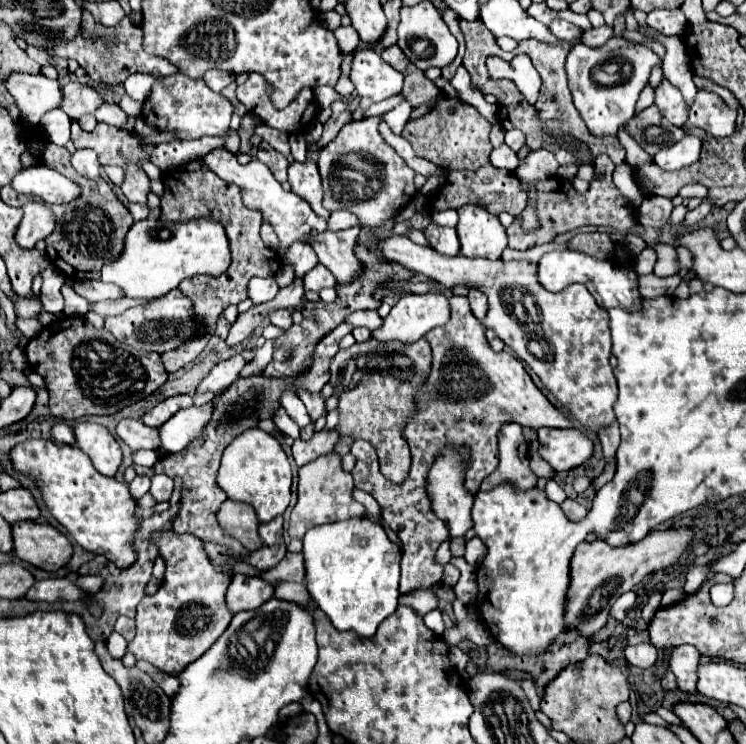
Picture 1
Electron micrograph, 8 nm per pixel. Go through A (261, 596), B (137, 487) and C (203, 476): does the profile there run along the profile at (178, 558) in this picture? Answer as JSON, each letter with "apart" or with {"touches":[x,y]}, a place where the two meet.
{"A":{"touches":[224,597]},"B":"apart","C":{"touches":[188,533]}}

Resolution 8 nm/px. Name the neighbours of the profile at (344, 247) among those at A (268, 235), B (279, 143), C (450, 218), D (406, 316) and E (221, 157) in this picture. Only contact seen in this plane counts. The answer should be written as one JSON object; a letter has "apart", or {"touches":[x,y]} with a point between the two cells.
{"A":"apart","B":"apart","C":"apart","D":"apart","E":{"touches":[314,232]}}

